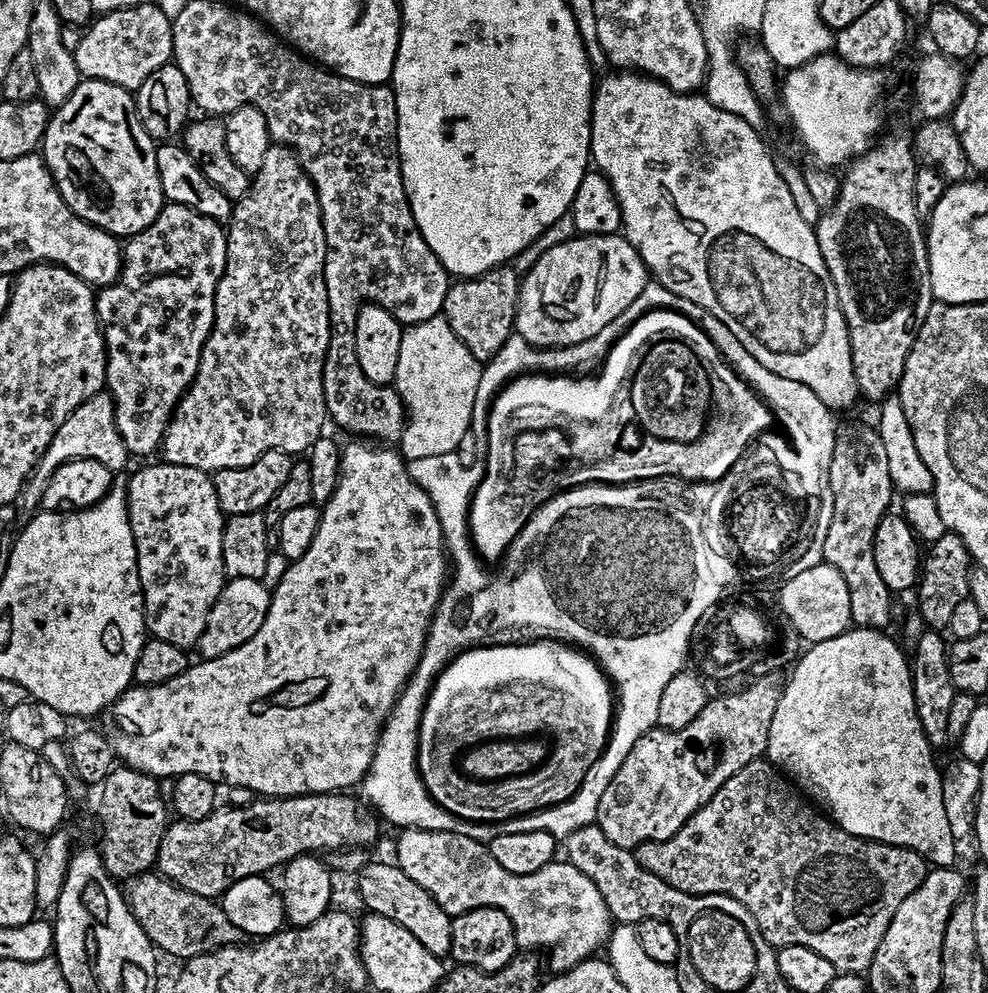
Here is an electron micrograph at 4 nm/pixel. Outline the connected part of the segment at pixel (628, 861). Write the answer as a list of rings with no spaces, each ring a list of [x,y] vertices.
[[[594,822],[563,837],[562,852],[563,855],[564,852],[568,855],[565,856],[567,863],[582,870],[582,874],[586,874],[586,878],[590,878],[594,886],[598,886],[598,894],[602,894],[613,921],[635,926],[646,918],[656,916],[659,920],[670,922],[670,926],[676,928],[681,938],[690,931],[687,925],[694,906],[690,906],[688,893],[670,886],[665,880],[646,870],[637,860],[635,851],[614,846],[614,842],[610,842],[610,838],[606,838],[606,834],[602,834],[602,830]]]

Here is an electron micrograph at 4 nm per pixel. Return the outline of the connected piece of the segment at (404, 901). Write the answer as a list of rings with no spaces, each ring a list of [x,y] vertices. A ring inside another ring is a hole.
[[[395,862],[389,864],[371,864],[365,863],[359,869],[360,875],[360,896],[364,899],[364,904],[368,907],[369,913],[377,912],[394,922],[398,926],[406,926],[430,954],[444,958],[452,951],[452,917],[414,878],[407,876],[400,865]]]

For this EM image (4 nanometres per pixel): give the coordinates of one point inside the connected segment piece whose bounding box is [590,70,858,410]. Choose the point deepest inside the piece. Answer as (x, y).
(700, 197)

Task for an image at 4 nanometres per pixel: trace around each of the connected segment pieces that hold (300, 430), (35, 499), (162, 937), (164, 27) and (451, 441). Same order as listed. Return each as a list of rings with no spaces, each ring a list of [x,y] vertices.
[[[273,143],[266,150],[266,158],[249,185],[248,192],[241,200],[235,201],[232,206],[232,219],[227,221],[226,235],[228,249],[226,250],[226,266],[222,278],[218,282],[218,290],[214,298],[214,322],[212,333],[208,341],[202,346],[200,365],[196,377],[192,380],[180,404],[174,410],[172,421],[168,423],[164,441],[160,444],[159,451],[164,452],[163,463],[190,466],[203,472],[214,474],[218,470],[227,468],[245,468],[250,466],[266,450],[282,450],[293,454],[304,454],[309,451],[312,444],[325,431],[324,422],[329,419],[326,398],[323,394],[323,364],[330,342],[330,314],[328,313],[328,291],[326,290],[326,261],[328,247],[326,234],[322,226],[322,214],[318,194],[312,181],[304,174],[304,167],[300,159],[291,148]]]
[[[101,390],[86,402],[82,402],[82,406],[78,406],[78,410],[74,410],[70,418],[62,422],[62,426],[58,426],[50,446],[40,455],[35,470],[24,483],[22,501],[24,500],[25,506],[32,508],[31,510],[39,509],[40,499],[54,470],[58,470],[58,466],[62,466],[67,460],[78,458],[94,458],[114,474],[120,474],[128,460],[130,461],[128,447],[126,442],[122,442],[122,434],[116,425],[116,407],[112,401],[112,393],[107,390]]]
[[[149,870],[131,881],[132,893],[127,893],[128,907],[134,918],[146,930],[153,944],[161,953],[169,952],[177,956],[180,962],[187,962],[207,952],[219,948],[235,948],[245,939],[242,930],[226,918],[223,907],[213,897],[194,894],[185,888],[179,888],[172,881],[161,878],[155,871]]]
[[[138,2],[129,8],[97,15],[83,29],[74,51],[81,77],[105,80],[135,90],[158,70],[158,66],[172,60],[172,21],[155,2]]]
[[[443,315],[404,328],[402,346],[398,350],[398,370],[394,387],[407,409],[407,424],[398,441],[398,451],[405,461],[457,451],[462,436],[472,423],[474,394],[478,390],[481,367],[481,361],[476,360],[470,350],[466,350],[454,330],[450,330],[450,326],[444,321]]]

